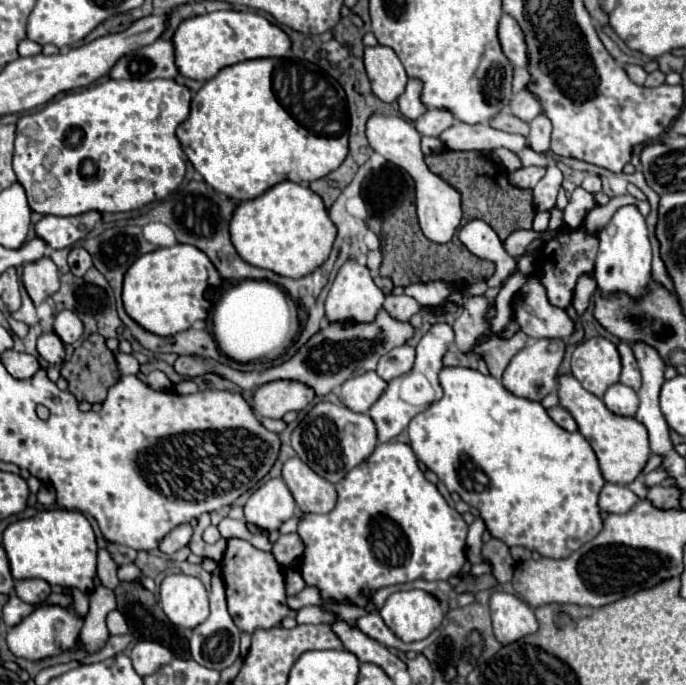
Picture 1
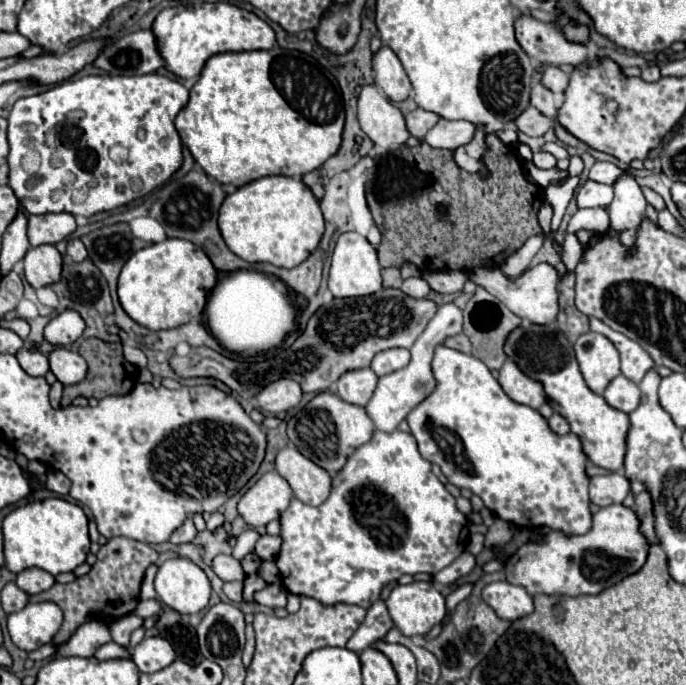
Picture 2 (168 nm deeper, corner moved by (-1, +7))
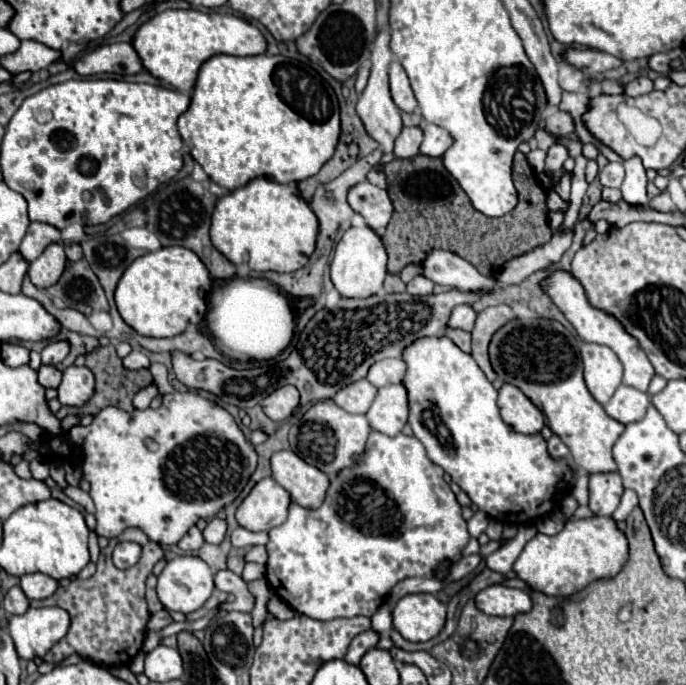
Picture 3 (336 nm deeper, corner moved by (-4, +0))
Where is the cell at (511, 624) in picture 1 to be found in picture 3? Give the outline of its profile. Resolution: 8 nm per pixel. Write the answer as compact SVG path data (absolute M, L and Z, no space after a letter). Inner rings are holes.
M490 585L476 593L474 603L486 615L514 617L532 609L532 599L522 589L512 589L506 585Z

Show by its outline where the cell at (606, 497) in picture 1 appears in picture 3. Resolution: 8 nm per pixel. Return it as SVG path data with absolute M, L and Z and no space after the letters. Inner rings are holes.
M616 471L592 473L588 479L588 507L594 515L612 515L620 503L622 491L622 479Z

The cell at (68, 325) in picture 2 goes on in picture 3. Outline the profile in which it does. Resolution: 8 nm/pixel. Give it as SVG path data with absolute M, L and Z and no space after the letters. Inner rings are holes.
M52 341L42 351L44 365L58 365L68 355L68 341Z

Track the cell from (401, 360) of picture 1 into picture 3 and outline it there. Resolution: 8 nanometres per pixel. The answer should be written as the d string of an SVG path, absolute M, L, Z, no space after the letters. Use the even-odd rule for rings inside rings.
M382 359L370 367L366 379L374 387L384 387L384 385L400 383L404 373L406 373L406 363L402 359Z

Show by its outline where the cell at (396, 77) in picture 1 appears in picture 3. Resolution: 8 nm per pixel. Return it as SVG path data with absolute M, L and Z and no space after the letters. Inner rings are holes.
M398 59L392 61L390 65L390 91L392 91L392 99L394 103L406 111L406 113L414 113L418 103L416 103L416 97L410 89L410 81L408 81L408 75L404 71L404 67L400 65Z

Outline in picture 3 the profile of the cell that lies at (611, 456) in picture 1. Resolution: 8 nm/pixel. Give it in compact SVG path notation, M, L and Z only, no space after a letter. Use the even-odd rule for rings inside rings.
M512 319L492 335L488 353L494 373L504 383L518 387L544 413L546 425L568 445L578 467L588 473L616 471L612 445L622 435L624 425L606 415L586 389L580 343L564 325L552 319Z

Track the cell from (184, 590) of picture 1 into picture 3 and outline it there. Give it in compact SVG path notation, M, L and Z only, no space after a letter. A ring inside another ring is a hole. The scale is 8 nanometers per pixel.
M180 555L166 563L158 575L156 591L164 609L192 613L210 599L214 575L200 557Z

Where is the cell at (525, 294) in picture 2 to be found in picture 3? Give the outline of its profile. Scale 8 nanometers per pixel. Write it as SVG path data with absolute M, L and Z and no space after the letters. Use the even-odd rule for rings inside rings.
M434 249L426 253L422 261L422 275L438 285L460 289L460 291L488 293L496 285L496 279L480 275L474 265L470 265L466 259L462 259L452 251Z

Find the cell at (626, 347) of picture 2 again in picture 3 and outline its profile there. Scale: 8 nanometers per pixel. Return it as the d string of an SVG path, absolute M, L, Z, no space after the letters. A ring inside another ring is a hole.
M556 269L548 277L544 277L540 281L540 285L550 295L550 299L554 301L554 305L564 313L564 317L572 323L572 327L576 329L576 333L578 333L578 337L582 341L606 345L606 347L610 347L618 355L618 359L624 365L624 379L622 379L624 385L636 387L640 391L648 389L648 385L650 385L650 381L654 377L654 367L648 361L646 353L640 349L638 341L630 333L626 333L626 329L622 327L622 323L618 323L618 319L614 319L614 315L606 315L604 311L598 311L596 307L590 305L590 301L586 299L586 291L584 291L582 283L570 271Z

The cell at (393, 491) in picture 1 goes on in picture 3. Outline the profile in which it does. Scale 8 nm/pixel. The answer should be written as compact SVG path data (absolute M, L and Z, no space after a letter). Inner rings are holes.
M372 431L368 441L366 441L366 449L364 453L358 457L358 461L348 467L342 469L336 479L330 483L330 489L326 491L326 499L318 509L304 509L298 503L290 505L288 511L288 519L286 523L270 529L268 533L268 543L266 543L266 551L268 551L268 561L266 561L266 579L270 583L270 587L274 589L276 595L280 595L284 601L288 601L298 613L310 617L310 619L338 619L338 617L356 617L356 615L364 615L364 617L372 617L378 607L384 603L386 595L390 593L390 589L406 579L406 577L434 577L434 569L444 561L458 561L460 559L460 551L466 547L470 535L466 529L466 521L462 519L462 509L456 501L456 495L452 493L450 485L444 481L444 469L434 465L428 457L426 457L426 449L424 445L414 437L414 435L404 435L398 433L396 437L388 437L382 435L380 431Z

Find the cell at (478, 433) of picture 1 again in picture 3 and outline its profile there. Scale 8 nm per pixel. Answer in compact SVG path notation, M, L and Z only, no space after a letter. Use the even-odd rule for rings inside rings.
M434 335L410 343L410 347L406 347L406 351L402 353L402 359L406 363L406 375L402 379L402 385L408 391L408 423L414 435L424 443L428 457L436 465L440 465L454 483L460 485L460 489L472 499L472 503L490 517L510 523L528 523L530 517L542 517L546 515L546 511L552 511L558 495L558 479L564 477L566 481L570 481L570 469L566 461L554 461L548 455L546 441L542 439L542 435L514 433L512 427L502 421L496 405L498 391L486 379L472 355L458 349L446 335Z

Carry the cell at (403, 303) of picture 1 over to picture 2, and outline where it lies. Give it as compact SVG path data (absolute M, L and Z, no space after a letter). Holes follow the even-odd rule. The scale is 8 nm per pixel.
M407 278L407 280L403 280L401 290L407 296L415 296L415 298L425 298L429 294L429 286L427 286L427 282L423 278Z

